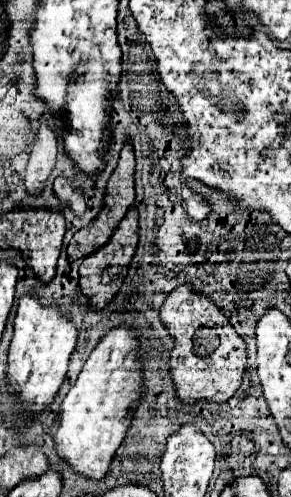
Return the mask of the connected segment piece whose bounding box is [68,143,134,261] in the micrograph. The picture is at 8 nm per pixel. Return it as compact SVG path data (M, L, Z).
M130 143L122 149L120 153L120 163L114 171L114 175L108 181L108 189L106 189L106 201L104 201L104 209L100 211L100 215L84 229L80 229L78 233L74 233L74 237L70 239L68 245L68 261L76 261L76 259L84 259L88 255L92 255L96 249L100 249L102 245L106 245L112 237L112 233L116 231L116 227L120 225L120 221L124 219L126 211L130 209L134 201L134 153Z

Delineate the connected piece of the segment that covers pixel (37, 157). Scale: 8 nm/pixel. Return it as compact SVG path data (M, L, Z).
M42 123L40 131L36 135L36 141L32 145L30 161L24 175L24 189L30 195L40 195L44 189L44 183L56 163L56 151L58 151L58 139L56 133Z

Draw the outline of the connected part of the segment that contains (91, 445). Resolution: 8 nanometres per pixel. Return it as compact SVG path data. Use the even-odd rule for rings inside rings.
M126 325L112 329L98 345L96 349L90 353L88 361L84 363L82 373L78 375L76 383L72 385L72 389L68 391L68 395L64 397L60 411L58 411L58 425L56 429L52 429L52 439L54 439L54 447L56 447L56 455L66 461L74 473L78 473L80 477L92 479L92 481L100 481L106 473L108 467L116 455L116 449L120 447L122 439L126 437L126 431L130 427L132 421L132 413L134 407L140 401L140 387L142 387L142 371L140 371L140 361L136 359L136 353L140 349L140 341L134 335L132 329L128 329Z

